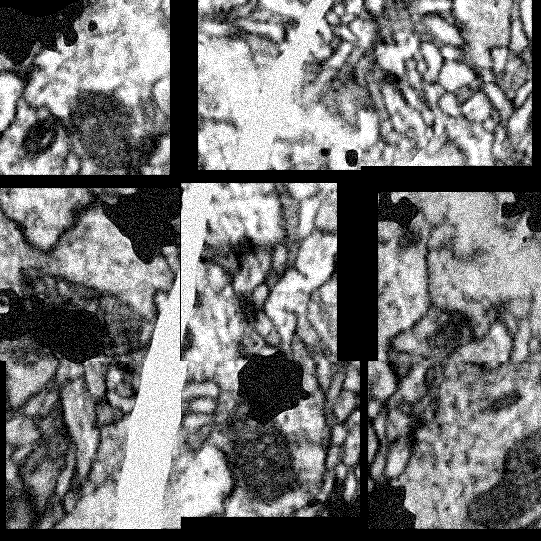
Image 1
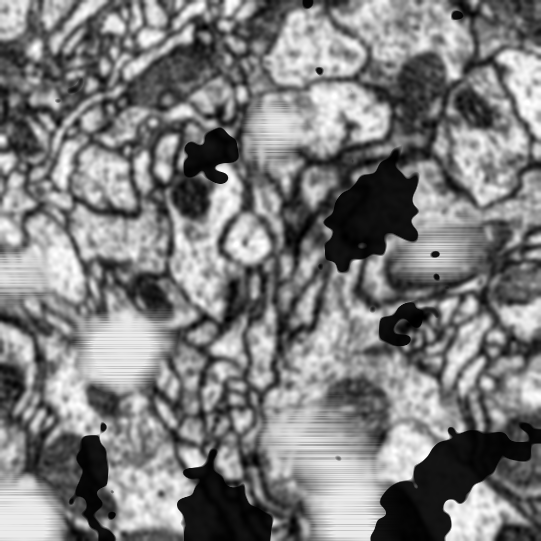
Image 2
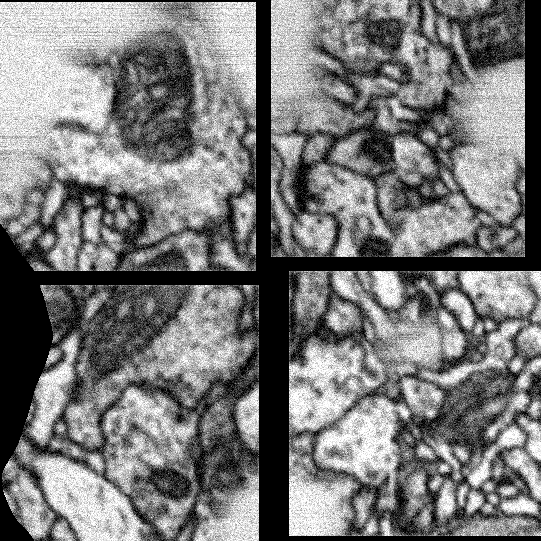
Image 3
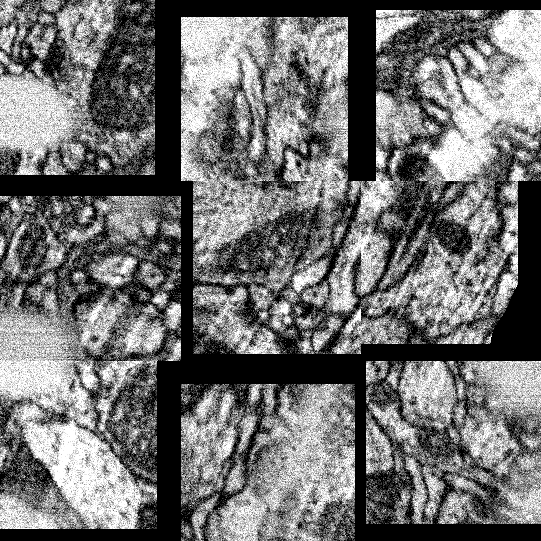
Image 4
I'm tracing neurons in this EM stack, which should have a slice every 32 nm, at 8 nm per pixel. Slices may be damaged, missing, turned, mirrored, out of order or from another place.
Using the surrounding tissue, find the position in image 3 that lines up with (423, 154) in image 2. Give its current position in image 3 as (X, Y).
(199, 410)

